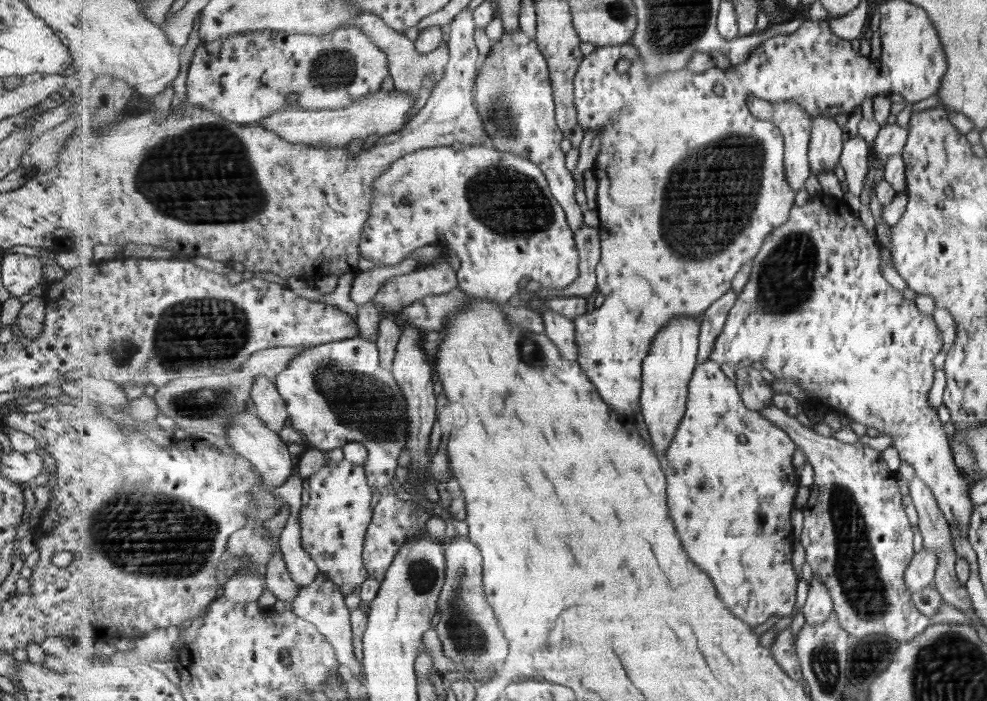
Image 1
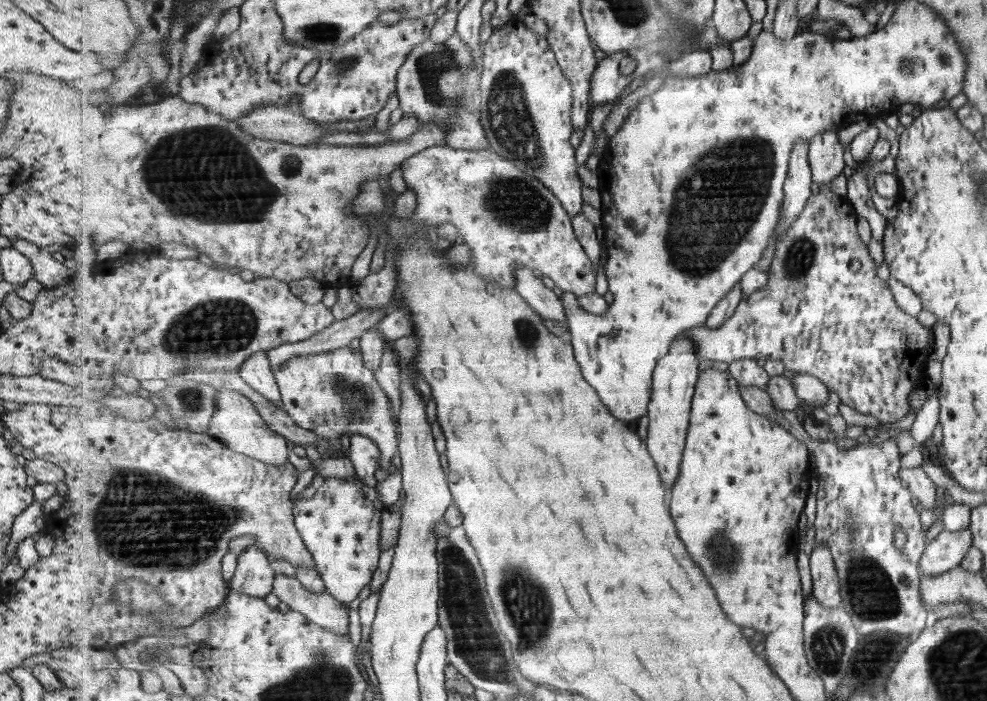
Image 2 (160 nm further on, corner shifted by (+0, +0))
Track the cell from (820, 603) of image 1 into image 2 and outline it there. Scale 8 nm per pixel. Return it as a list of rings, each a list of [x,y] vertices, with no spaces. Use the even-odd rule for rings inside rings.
[[[827,545],[814,547],[809,564],[813,578],[813,595],[826,607],[841,607],[843,602],[841,579],[831,548]]]

